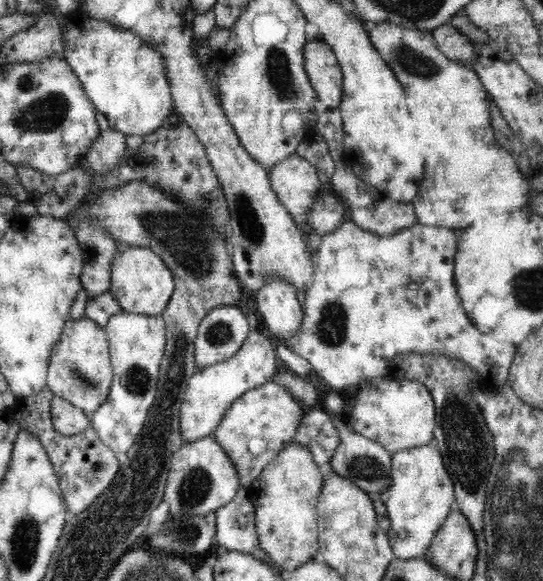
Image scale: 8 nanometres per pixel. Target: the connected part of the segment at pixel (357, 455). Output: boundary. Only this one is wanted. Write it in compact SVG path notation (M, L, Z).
M329 413L333 418L339 434L341 434L341 443L335 449L330 464L335 474L339 474L355 483L363 491L371 493L381 493L383 489L389 487L391 483L391 457L392 453L387 451L380 443L371 441L363 435L355 432L346 420L339 419Z

